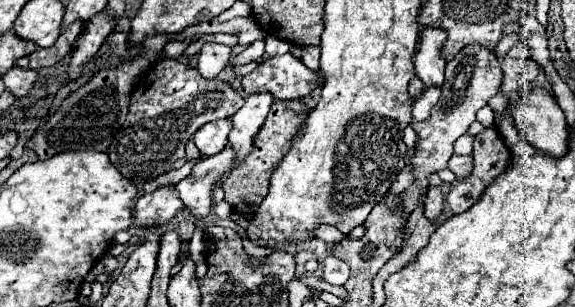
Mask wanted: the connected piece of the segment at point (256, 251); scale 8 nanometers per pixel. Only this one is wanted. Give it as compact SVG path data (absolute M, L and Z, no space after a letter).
M244 234L241 237L243 239L243 245L246 252L254 258L266 257L273 252L273 249L271 248L261 247L253 243L251 240L249 240L247 234Z

